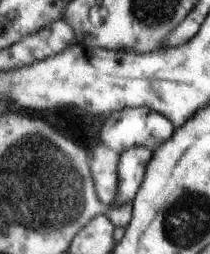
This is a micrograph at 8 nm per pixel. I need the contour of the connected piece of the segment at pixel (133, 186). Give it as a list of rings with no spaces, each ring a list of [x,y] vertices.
[[[146,146],[126,150],[120,156],[118,177],[118,198],[113,207],[130,203],[141,189],[149,163],[153,160],[153,152]]]

